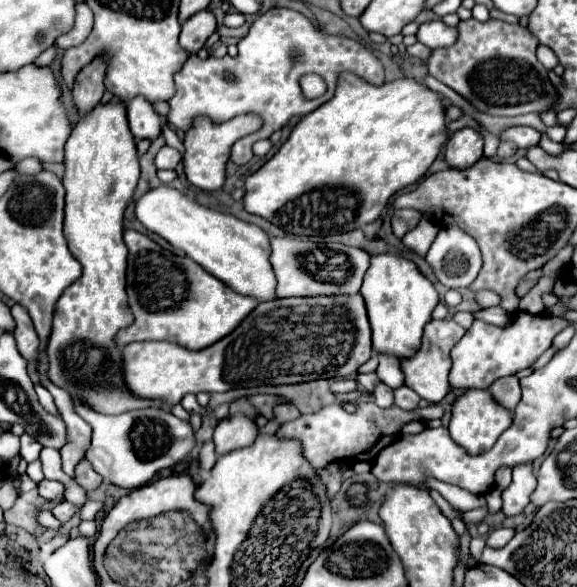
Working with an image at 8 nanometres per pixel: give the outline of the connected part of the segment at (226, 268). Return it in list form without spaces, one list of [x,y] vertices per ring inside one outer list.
[[[160,185],[148,189],[136,201],[136,219],[152,233],[160,235],[172,247],[184,251],[190,259],[194,259],[200,267],[210,271],[214,277],[222,279],[236,293],[250,295],[256,299],[274,299],[274,271],[270,267],[270,241],[266,233],[246,221],[236,219],[230,213],[222,213],[218,209],[204,207],[194,199],[188,199],[182,191]]]

